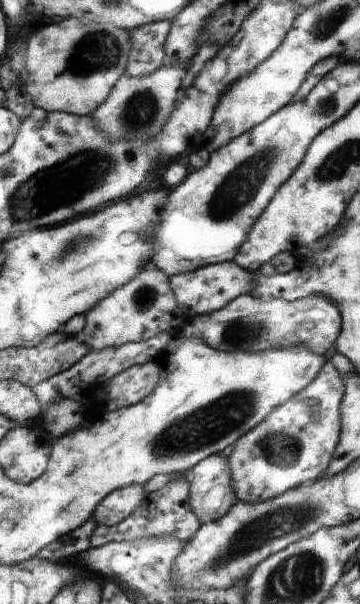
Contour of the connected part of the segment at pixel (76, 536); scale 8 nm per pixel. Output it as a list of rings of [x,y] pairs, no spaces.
[[[93,516],[90,522],[84,522],[84,526],[80,526],[78,530],[71,530],[67,537],[44,548],[39,554],[40,558],[50,562],[62,562],[68,556],[84,554],[92,547],[91,536],[96,528],[98,523]]]

